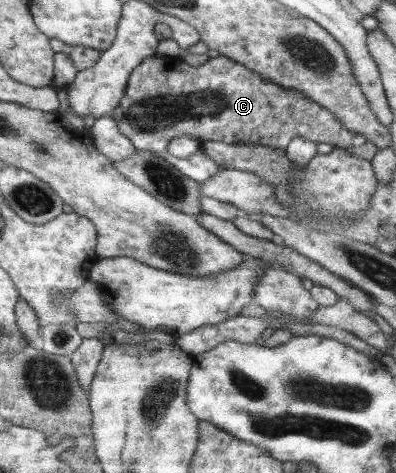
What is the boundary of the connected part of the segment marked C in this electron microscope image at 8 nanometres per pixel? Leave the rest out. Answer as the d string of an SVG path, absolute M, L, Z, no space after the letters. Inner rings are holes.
M156 55L144 58L131 71L126 93L110 115L114 118L118 131L122 132L136 149L149 150L157 154L168 150L172 138L183 135L197 140L220 140L227 144L254 142L281 150L284 150L296 136L317 144L327 143L345 149L363 146L367 142L365 136L345 128L332 112L313 102L308 96L300 94L294 88L285 88L269 82L252 69L223 55L210 58L199 67L188 65L180 57Z

